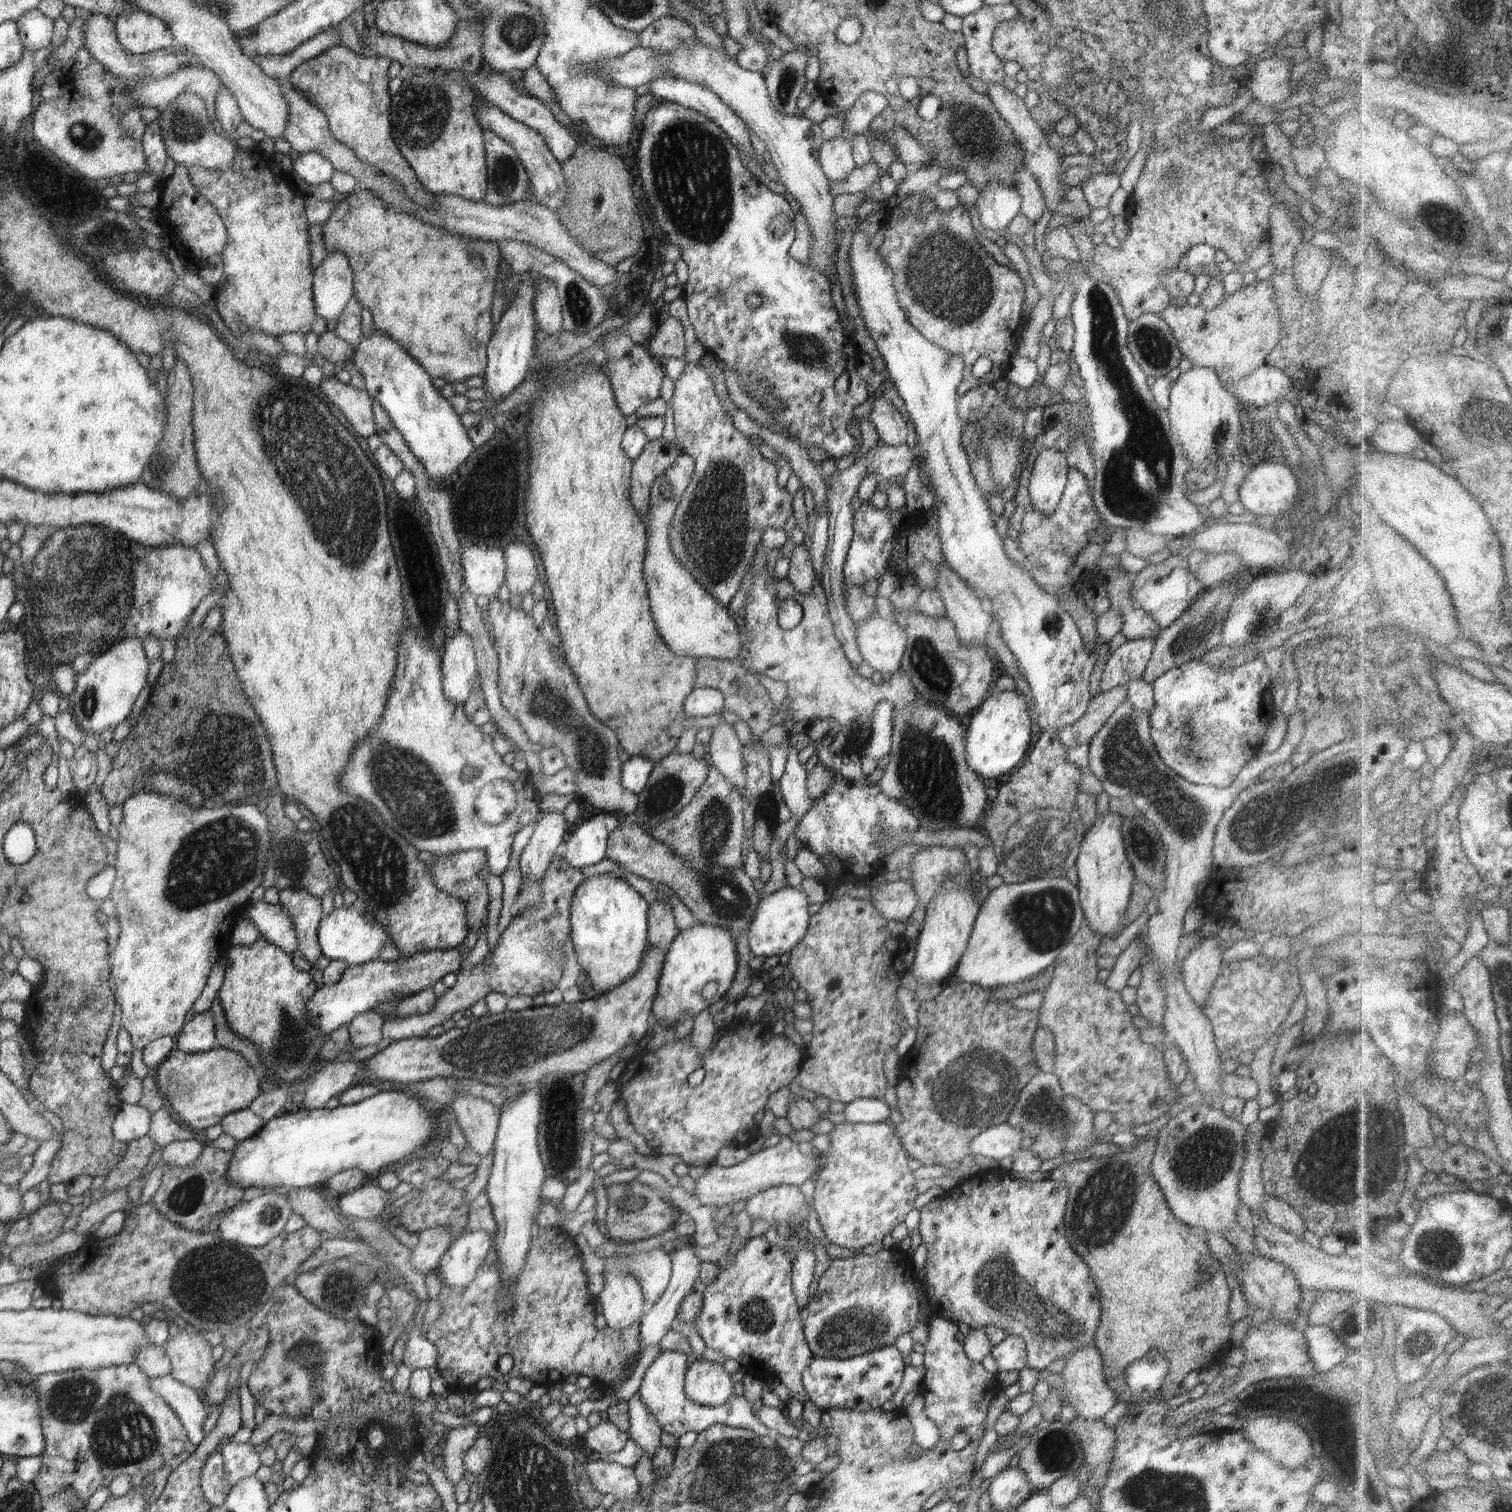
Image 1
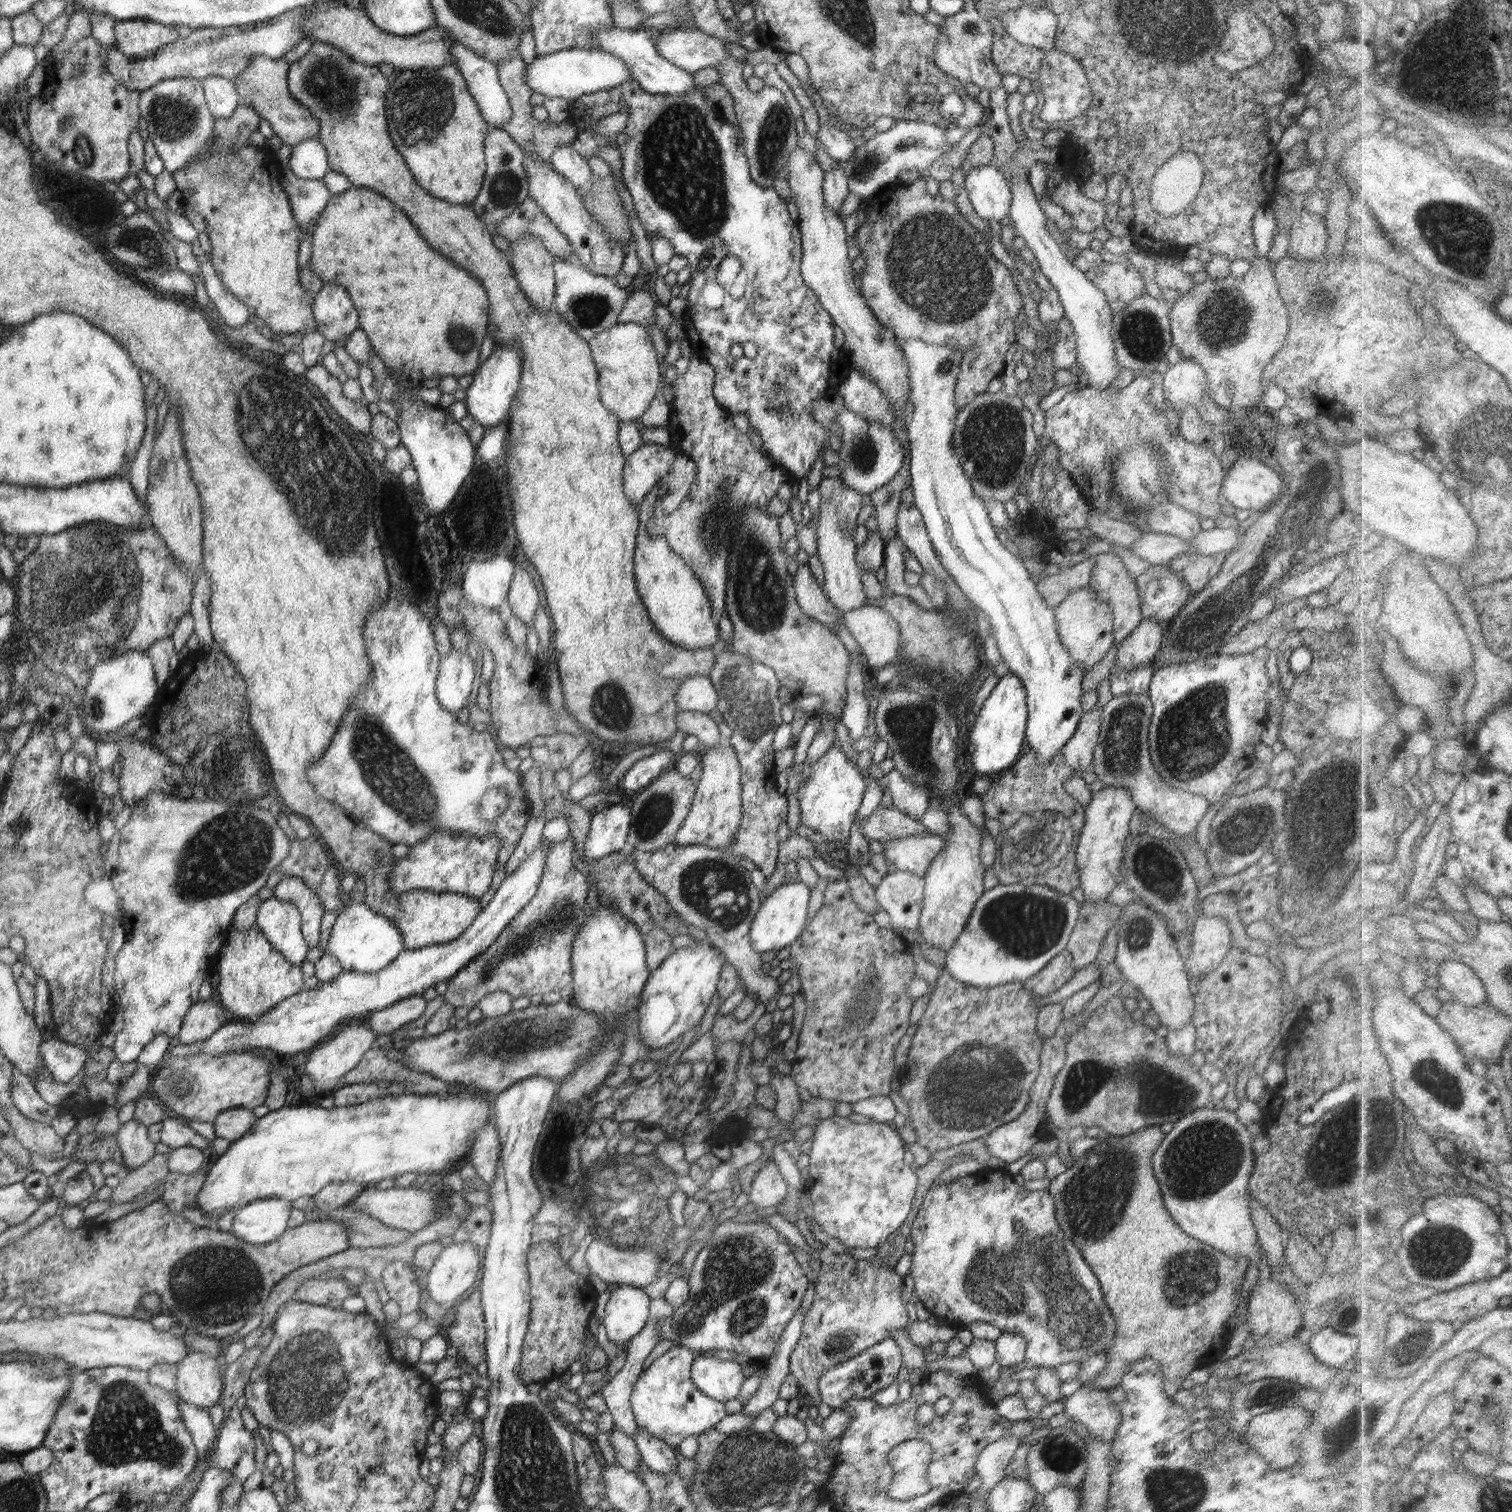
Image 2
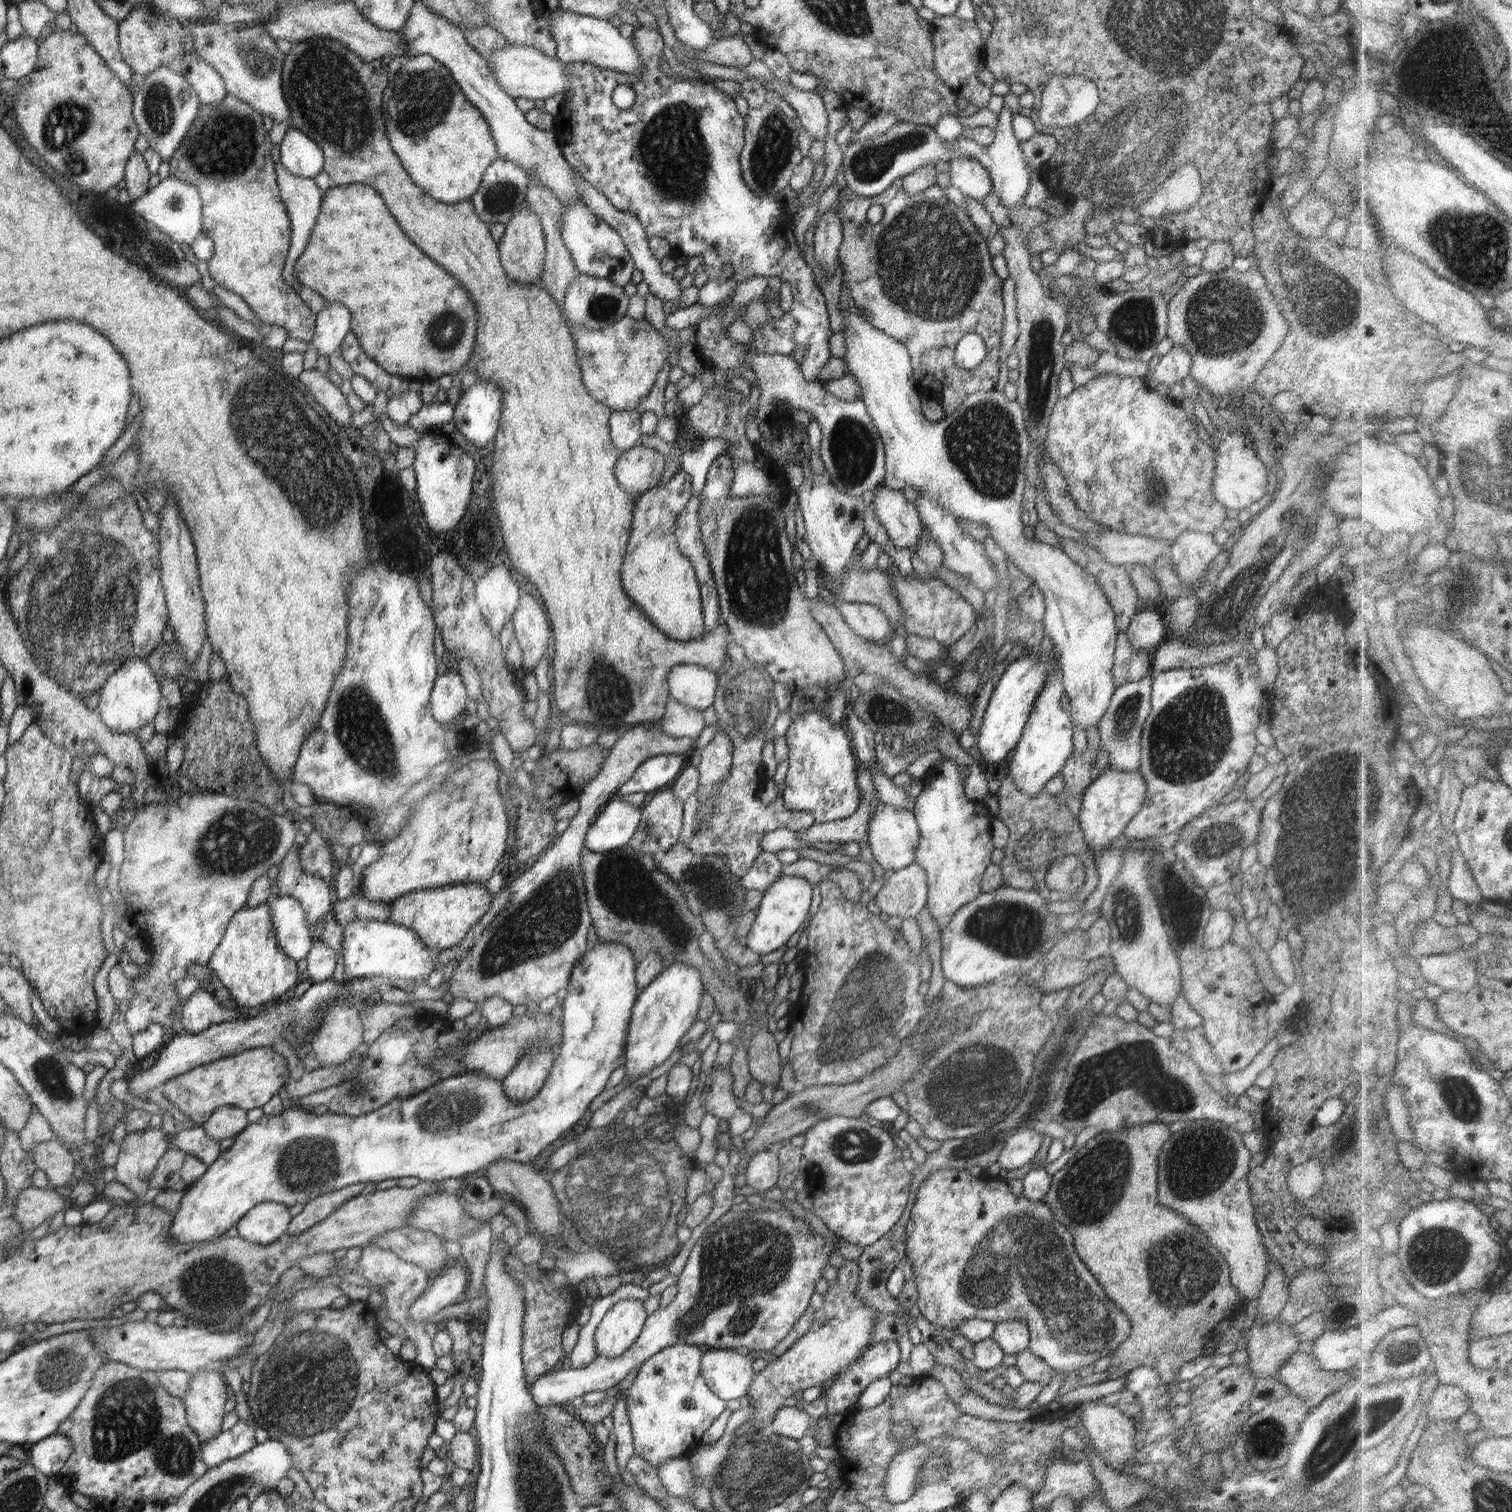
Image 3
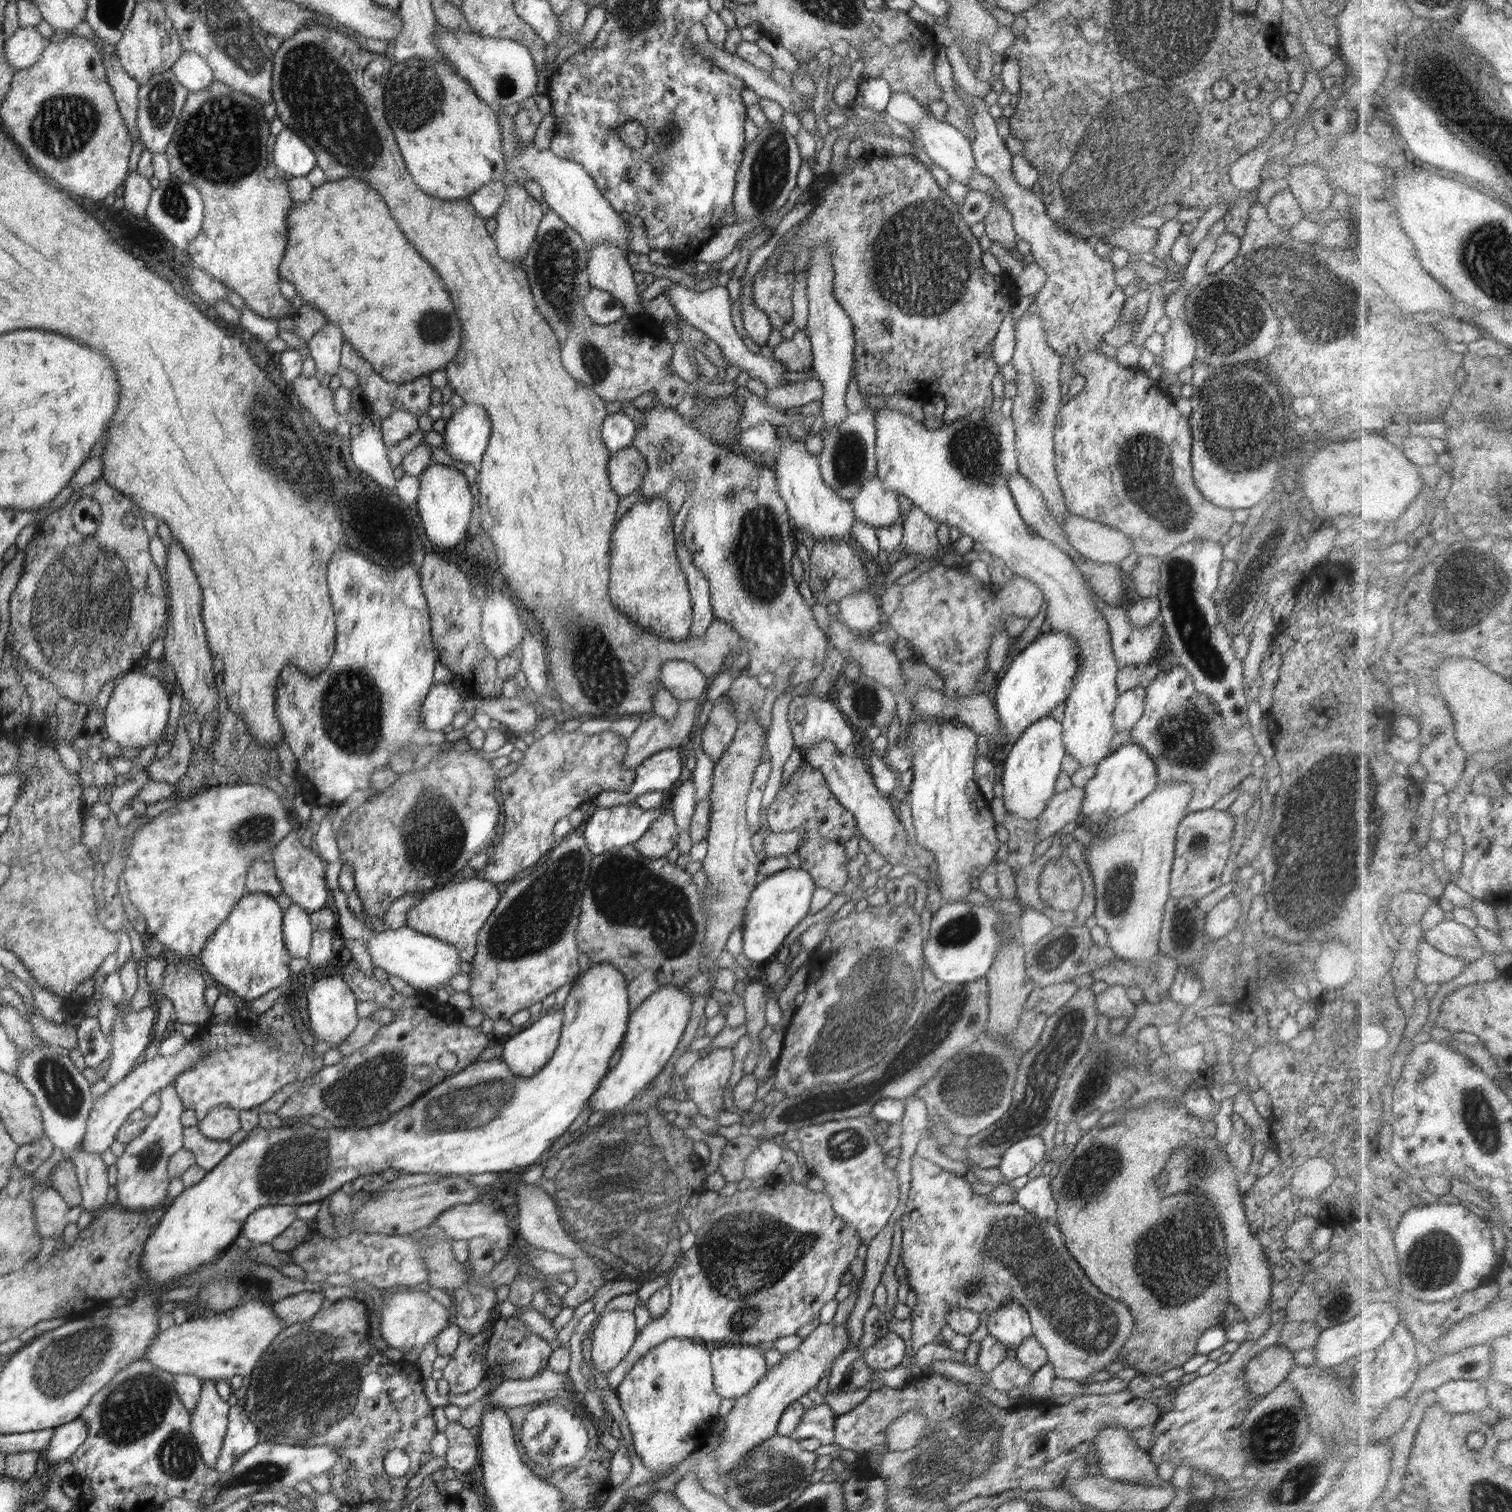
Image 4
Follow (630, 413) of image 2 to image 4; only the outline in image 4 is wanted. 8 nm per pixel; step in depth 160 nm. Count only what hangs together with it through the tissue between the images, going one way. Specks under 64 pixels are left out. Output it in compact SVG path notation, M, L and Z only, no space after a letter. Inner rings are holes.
M550 209L541 218L536 238L525 256L523 264L526 264L526 273L532 284L533 299L536 301L538 312L541 312L545 321L553 328L554 334L561 344L561 363L566 372L569 372L576 380L593 388L598 396L601 396L606 402L633 401L641 394L653 392L658 405L675 409L681 401L684 391L691 387L691 384L668 368L672 360L673 344L664 335L664 324L660 324L646 314L640 314L631 320L624 318L618 320L618 323L607 326L596 324L586 314L582 296L585 296L591 287L588 272L586 272L589 246L583 241L580 234Z

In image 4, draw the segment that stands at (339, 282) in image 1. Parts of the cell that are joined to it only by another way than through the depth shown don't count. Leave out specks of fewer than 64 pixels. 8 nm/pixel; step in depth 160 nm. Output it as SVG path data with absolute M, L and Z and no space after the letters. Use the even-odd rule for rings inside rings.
M327 322L310 340L307 348L310 349L310 358L314 359L317 377L326 374L334 376L341 369L341 350L345 341L339 324Z

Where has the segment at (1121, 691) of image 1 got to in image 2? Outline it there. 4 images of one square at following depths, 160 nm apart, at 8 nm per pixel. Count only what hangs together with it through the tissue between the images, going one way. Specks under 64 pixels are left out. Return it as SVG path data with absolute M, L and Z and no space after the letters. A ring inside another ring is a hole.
M1095 706L1090 713L1081 717L1072 739L1064 745L1062 754L1066 765L1070 765L1074 774L1081 776L1084 771L1093 768L1094 748L1098 743L1103 711Z

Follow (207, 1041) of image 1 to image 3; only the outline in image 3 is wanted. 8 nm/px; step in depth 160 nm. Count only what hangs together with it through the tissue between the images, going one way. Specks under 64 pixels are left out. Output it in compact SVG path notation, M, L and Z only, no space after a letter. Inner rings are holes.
M204 984L193 992L182 1004L181 1023L188 1033L198 1034L214 1023L236 1022L240 1018L250 1018L246 1011L234 1005L229 1008L220 1006L214 996L204 990Z

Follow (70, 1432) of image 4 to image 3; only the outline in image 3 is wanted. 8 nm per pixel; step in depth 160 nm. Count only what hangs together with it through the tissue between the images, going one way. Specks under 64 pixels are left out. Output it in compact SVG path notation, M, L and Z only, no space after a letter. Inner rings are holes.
M54 1433L27 1447L27 1451L36 1470L51 1478L61 1471L65 1462L71 1457L72 1445L69 1436Z

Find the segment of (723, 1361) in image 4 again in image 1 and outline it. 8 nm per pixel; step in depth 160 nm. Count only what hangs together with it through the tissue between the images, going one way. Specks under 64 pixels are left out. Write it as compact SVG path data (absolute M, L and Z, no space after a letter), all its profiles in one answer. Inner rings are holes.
M697 1358L685 1375L684 1390L688 1398L706 1406L726 1404L739 1391L723 1363Z

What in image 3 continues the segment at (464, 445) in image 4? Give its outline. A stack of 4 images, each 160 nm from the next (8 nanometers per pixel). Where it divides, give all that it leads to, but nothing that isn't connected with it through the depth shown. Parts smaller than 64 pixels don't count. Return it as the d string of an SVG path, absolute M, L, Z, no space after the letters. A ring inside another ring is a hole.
M493 380L478 381L462 393L454 406L454 426L480 452L497 436L501 409L501 388Z

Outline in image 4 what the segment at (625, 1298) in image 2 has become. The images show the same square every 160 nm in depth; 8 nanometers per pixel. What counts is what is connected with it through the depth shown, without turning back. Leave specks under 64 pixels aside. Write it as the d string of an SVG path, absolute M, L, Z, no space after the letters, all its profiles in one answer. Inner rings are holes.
M611 1310L602 1314L591 1337L594 1368L608 1375L629 1353L637 1336L633 1311Z

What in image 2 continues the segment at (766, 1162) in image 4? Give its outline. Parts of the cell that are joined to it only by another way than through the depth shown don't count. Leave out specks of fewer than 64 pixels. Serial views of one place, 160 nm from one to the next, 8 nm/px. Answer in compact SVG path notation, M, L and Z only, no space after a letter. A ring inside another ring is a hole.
M774 1162L766 1164L756 1174L749 1194L749 1202L754 1203L764 1213L772 1212L775 1205L787 1196L787 1181Z

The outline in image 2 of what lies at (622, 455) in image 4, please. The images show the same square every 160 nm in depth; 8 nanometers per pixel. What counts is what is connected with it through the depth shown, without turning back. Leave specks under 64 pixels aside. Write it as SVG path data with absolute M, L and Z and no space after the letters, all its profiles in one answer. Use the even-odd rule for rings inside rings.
M662 444L640 445L625 457L623 468L623 491L635 504L640 504L651 488L673 465L677 451Z

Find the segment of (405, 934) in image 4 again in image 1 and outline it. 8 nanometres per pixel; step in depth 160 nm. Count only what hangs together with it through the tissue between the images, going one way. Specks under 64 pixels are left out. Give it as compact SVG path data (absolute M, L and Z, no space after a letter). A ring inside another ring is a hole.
M358 901L351 906L342 905L332 911L321 920L319 927L319 940L322 947L322 954L330 960L343 960L350 967L364 964L365 962L375 961L380 956L384 944L390 934L387 928L378 920L373 923L368 922L365 915L365 907Z

